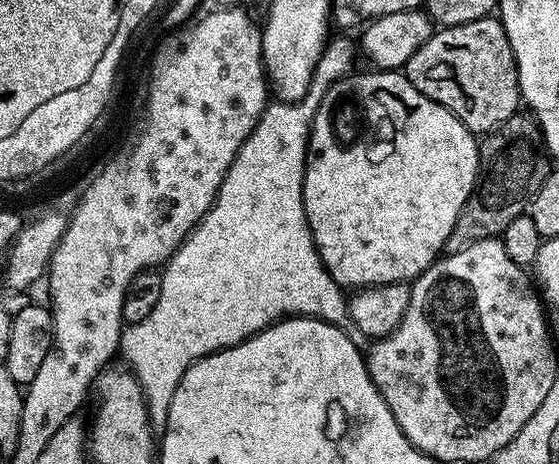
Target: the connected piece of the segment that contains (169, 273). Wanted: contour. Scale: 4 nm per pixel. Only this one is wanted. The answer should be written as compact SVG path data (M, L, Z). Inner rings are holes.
M347 36L332 37L324 47L322 56L318 58L318 62L314 66L313 76L309 84L309 92L305 92L305 96L300 102L281 102L275 100L264 108L261 120L253 128L253 132L245 140L245 144L241 144L241 148L233 160L233 164L221 184L219 195L215 197L215 202L209 208L209 212L195 225L191 235L179 245L178 252L162 267L161 300L157 300L157 308L153 308L153 312L149 312L149 316L145 316L145 320L124 325L121 332L121 340L119 341L119 354L121 358L127 361L124 362L126 369L134 374L139 382L139 387L143 389L143 396L147 399L147 415L151 421L152 431L162 432L166 430L167 421L169 420L169 404L173 404L173 392L177 392L177 384L181 384L181 376L185 376L185 372L194 362L218 350L224 350L230 346L241 344L247 338L252 338L254 334L260 334L266 326L271 326L288 316L319 318L322 322L333 324L338 330L345 332L345 336L349 336L349 340L353 340L355 346L363 348L368 345L369 340L365 336L365 332L361 332L361 328L357 328L357 324L353 322L353 316L349 314L349 298L345 293L344 287L338 286L333 280L333 276L329 276L329 272L323 266L321 256L315 250L315 241L307 223L305 204L303 203L303 181L305 180L305 168L307 167L307 137L311 134L311 125L315 119L315 113L325 96L325 92L329 88L333 88L333 84L337 84L342 78L346 78L348 74L352 73L355 54L357 56L357 44L354 39L352 41Z

